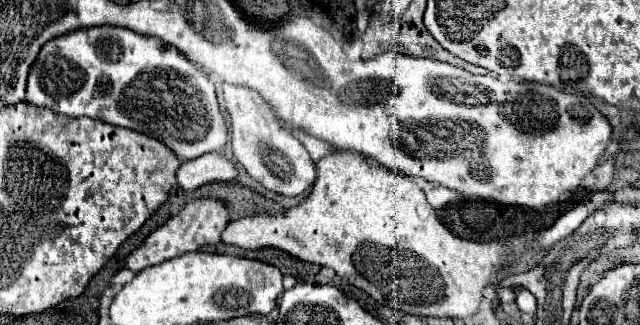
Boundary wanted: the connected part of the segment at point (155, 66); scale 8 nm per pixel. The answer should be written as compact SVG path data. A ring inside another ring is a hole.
M115 25L77 29L77 31L53 37L49 43L45 43L29 69L25 101L37 107L47 107L53 113L63 113L67 117L87 115L111 125L119 125L119 127L127 127L127 129L151 135L163 141L171 151L175 151L181 161L195 159L205 153L221 151L227 141L227 125L219 111L213 83L207 79L205 71L199 69L195 63L187 61L187 57L183 57L173 45L163 43L159 37L139 35L131 29L123 29ZM129 87L135 89L135 93L139 93L141 89L149 89L147 107L145 105L141 107L143 101L135 103L133 99L129 99L129 103L123 105L125 103L123 93Z

